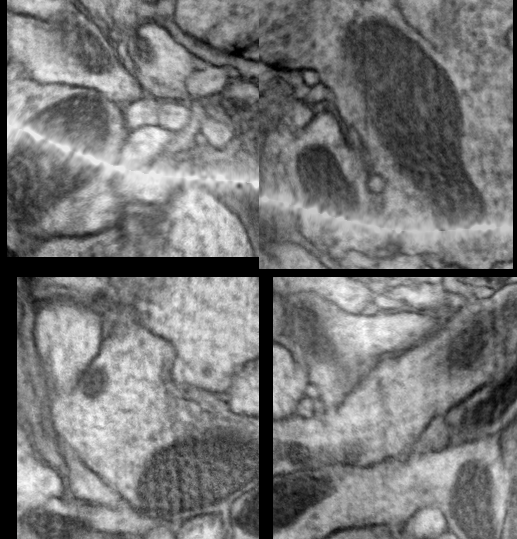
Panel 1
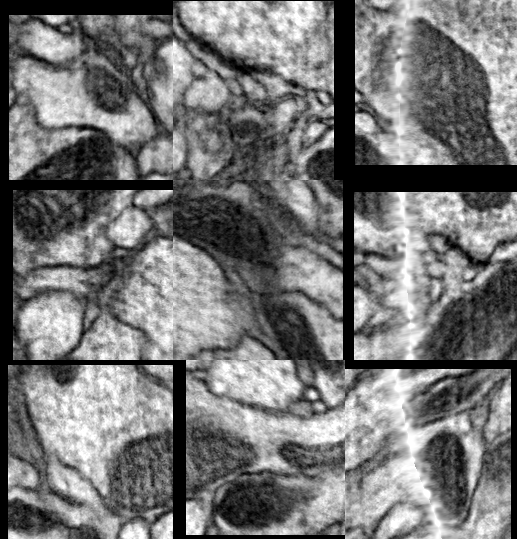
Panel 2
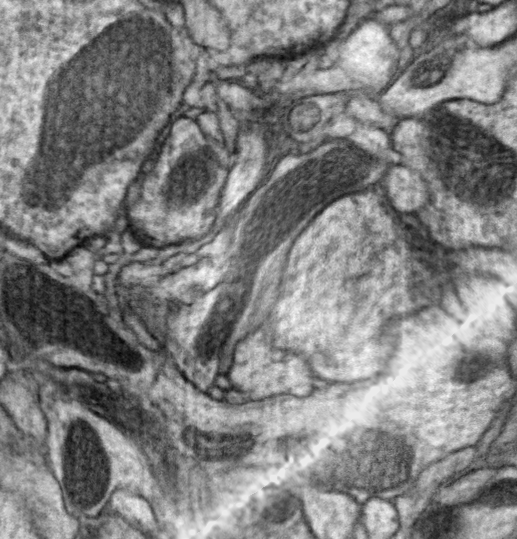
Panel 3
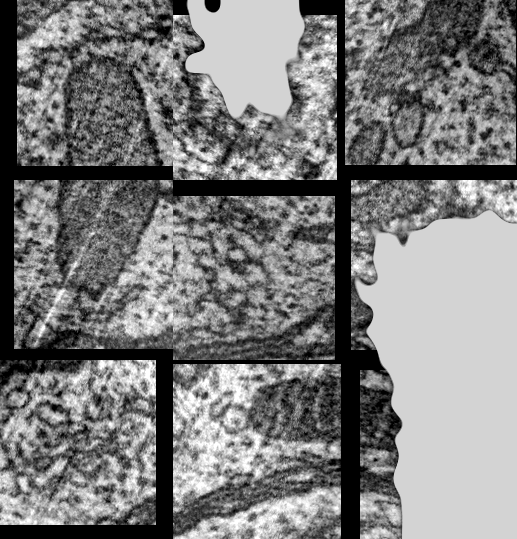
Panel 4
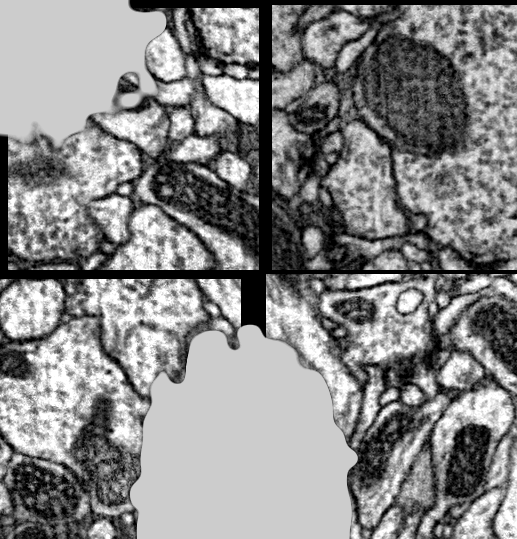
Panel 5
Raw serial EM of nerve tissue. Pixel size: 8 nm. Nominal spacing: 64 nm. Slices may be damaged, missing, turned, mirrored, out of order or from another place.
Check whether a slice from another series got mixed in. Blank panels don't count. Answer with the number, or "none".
4

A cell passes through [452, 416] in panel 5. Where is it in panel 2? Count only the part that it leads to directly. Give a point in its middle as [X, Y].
[443, 462]

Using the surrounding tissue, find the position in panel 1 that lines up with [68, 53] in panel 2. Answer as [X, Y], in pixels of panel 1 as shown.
[61, 13]

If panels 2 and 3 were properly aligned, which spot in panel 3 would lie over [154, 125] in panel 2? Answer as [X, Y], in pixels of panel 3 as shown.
[385, 95]

